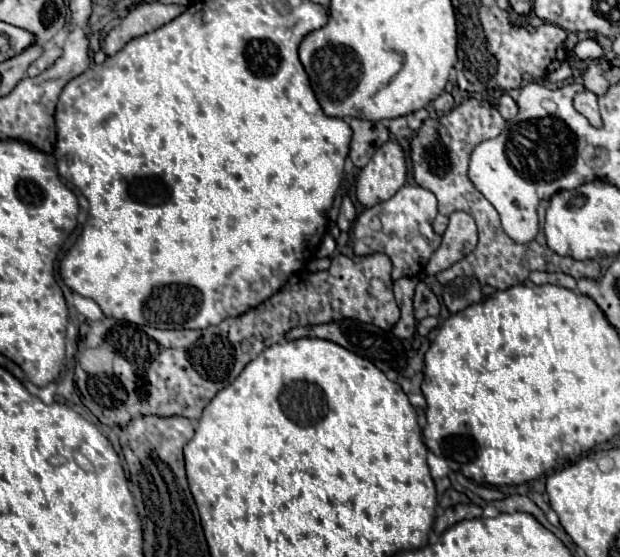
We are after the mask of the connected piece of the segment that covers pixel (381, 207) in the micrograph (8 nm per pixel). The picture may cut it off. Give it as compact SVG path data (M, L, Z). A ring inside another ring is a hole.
M403 185L391 199L377 203L371 209L365 209L355 225L355 255L371 255L371 253L385 253L393 263L391 279L397 281L401 277L415 277L421 269L421 255L433 255L435 249L441 245L441 235L437 235L431 227L433 219L437 217L437 199L431 191L417 187L417 185ZM373 219L379 219L381 227L373 227Z

